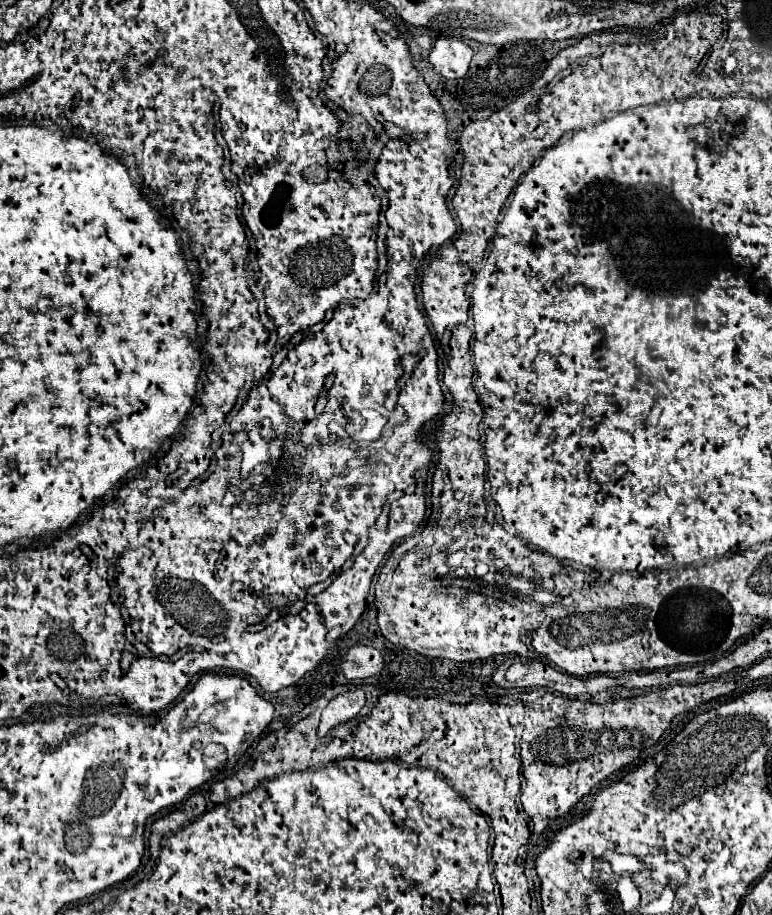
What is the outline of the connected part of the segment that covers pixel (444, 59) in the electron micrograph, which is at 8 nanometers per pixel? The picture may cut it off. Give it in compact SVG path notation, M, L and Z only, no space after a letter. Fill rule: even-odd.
M438 38L428 60L434 70L444 78L462 78L472 60L472 48L456 38Z

